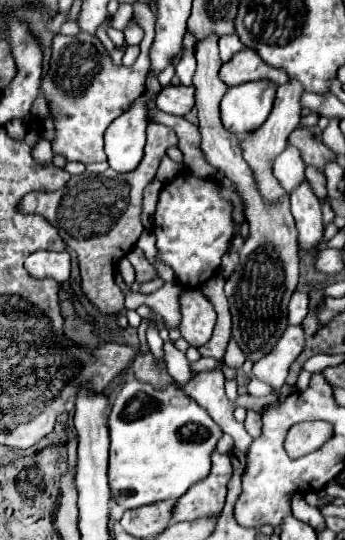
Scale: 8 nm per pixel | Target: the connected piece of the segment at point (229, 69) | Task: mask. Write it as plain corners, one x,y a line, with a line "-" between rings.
243,48
241,52
237,52
229,62
223,64
219,76
227,86
237,86
237,84
245,84
261,78
269,78
281,86
289,80
287,72
281,72
279,68
265,64
261,56
253,52
253,48

